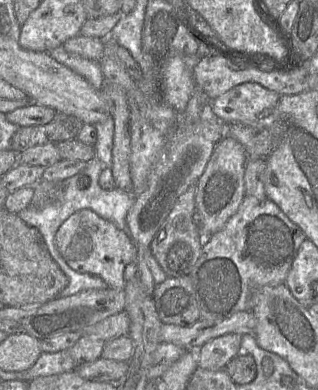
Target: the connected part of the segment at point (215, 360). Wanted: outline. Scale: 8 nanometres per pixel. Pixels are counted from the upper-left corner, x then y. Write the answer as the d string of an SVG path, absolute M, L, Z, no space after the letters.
M226 334L216 337L197 350L198 367L216 371L226 365L241 352L240 334Z

